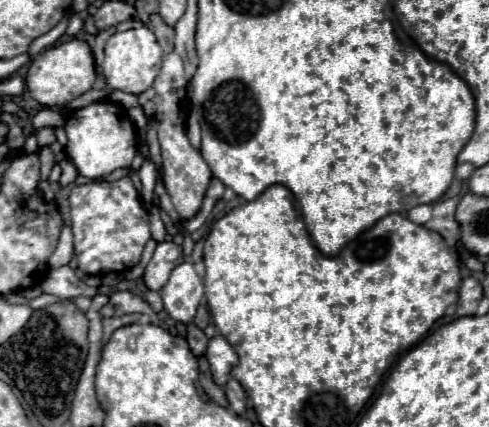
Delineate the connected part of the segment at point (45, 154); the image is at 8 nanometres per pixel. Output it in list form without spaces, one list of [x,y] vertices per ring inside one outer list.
[[[44,146],[44,148],[40,150],[40,164],[42,164],[42,166],[40,166],[42,178],[48,178],[52,166],[54,166],[54,154],[52,154],[52,150],[50,150],[48,146]]]

